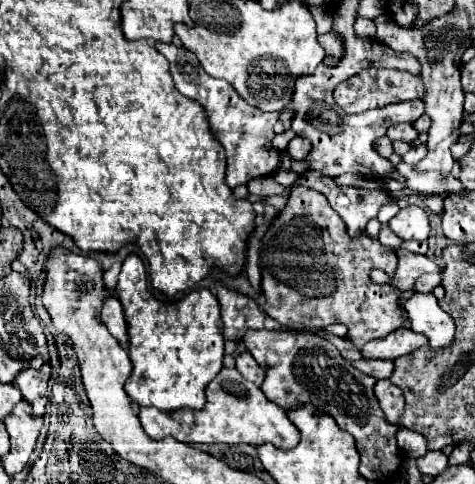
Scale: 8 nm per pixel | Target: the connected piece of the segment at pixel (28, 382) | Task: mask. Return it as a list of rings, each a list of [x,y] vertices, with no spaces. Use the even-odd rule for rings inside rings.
[[[26,368],[24,372],[20,372],[16,376],[14,384],[20,388],[24,400],[28,400],[32,404],[34,414],[44,416],[44,408],[46,408],[50,390],[48,390],[48,380],[40,374],[40,370]]]

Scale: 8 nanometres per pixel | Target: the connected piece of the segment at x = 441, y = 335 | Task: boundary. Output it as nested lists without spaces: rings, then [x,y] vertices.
[[[414,292],[410,300],[404,304],[410,328],[414,332],[426,334],[432,348],[444,348],[454,340],[454,320],[438,306],[434,294]]]

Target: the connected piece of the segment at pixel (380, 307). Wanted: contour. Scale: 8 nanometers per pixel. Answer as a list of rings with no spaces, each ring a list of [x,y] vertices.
[[[294,186],[290,190],[290,198],[284,210],[278,212],[272,226],[268,228],[264,236],[264,248],[260,252],[260,258],[264,264],[262,268],[262,290],[266,296],[264,312],[278,320],[286,328],[326,328],[328,324],[340,322],[348,326],[348,338],[356,348],[362,348],[366,342],[374,338],[384,338],[392,330],[404,326],[406,314],[400,308],[400,290],[392,284],[374,284],[370,280],[370,270],[380,268],[390,278],[394,278],[394,272],[398,268],[398,256],[392,248],[382,246],[378,240],[366,236],[366,242],[354,242],[348,236],[346,224],[338,216],[338,212],[332,210],[328,200],[310,188]]]

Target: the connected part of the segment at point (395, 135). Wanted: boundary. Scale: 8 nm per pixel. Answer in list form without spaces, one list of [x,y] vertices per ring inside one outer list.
[[[394,124],[392,128],[388,128],[388,138],[390,140],[414,142],[418,138],[418,130],[412,124]]]

